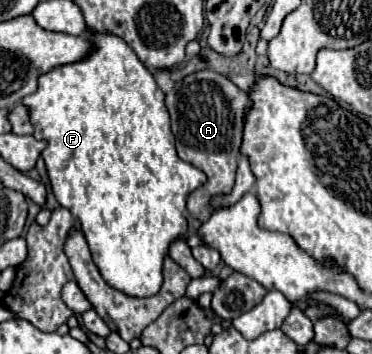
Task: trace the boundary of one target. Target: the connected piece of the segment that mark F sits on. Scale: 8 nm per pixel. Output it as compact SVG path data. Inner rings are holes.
M89 34L89 38L95 44L95 50L89 54L89 58L83 60L83 62L59 66L59 68L55 68L51 72L43 74L39 78L37 92L31 94L31 96L25 96L23 104L27 104L31 108L31 120L35 124L35 134L33 136L47 140L47 148L43 150L41 156L45 158L45 164L47 164L47 172L49 172L53 194L55 194L57 202L61 206L65 206L81 222L81 232L87 238L93 262L99 268L103 280L107 284L111 284L113 288L121 290L127 296L147 298L147 296L155 296L161 290L161 284L163 284L163 260L169 254L171 242L175 242L177 238L181 238L187 232L187 220L185 220L187 196L193 190L197 190L199 186L203 186L207 182L207 176L199 168L183 162L177 156L177 152L175 152L175 138L171 134L169 114L167 114L167 108L165 108L165 94L155 84L153 74L143 66L143 62L139 62L139 58L135 58L135 52L121 38L117 38L113 34Z

